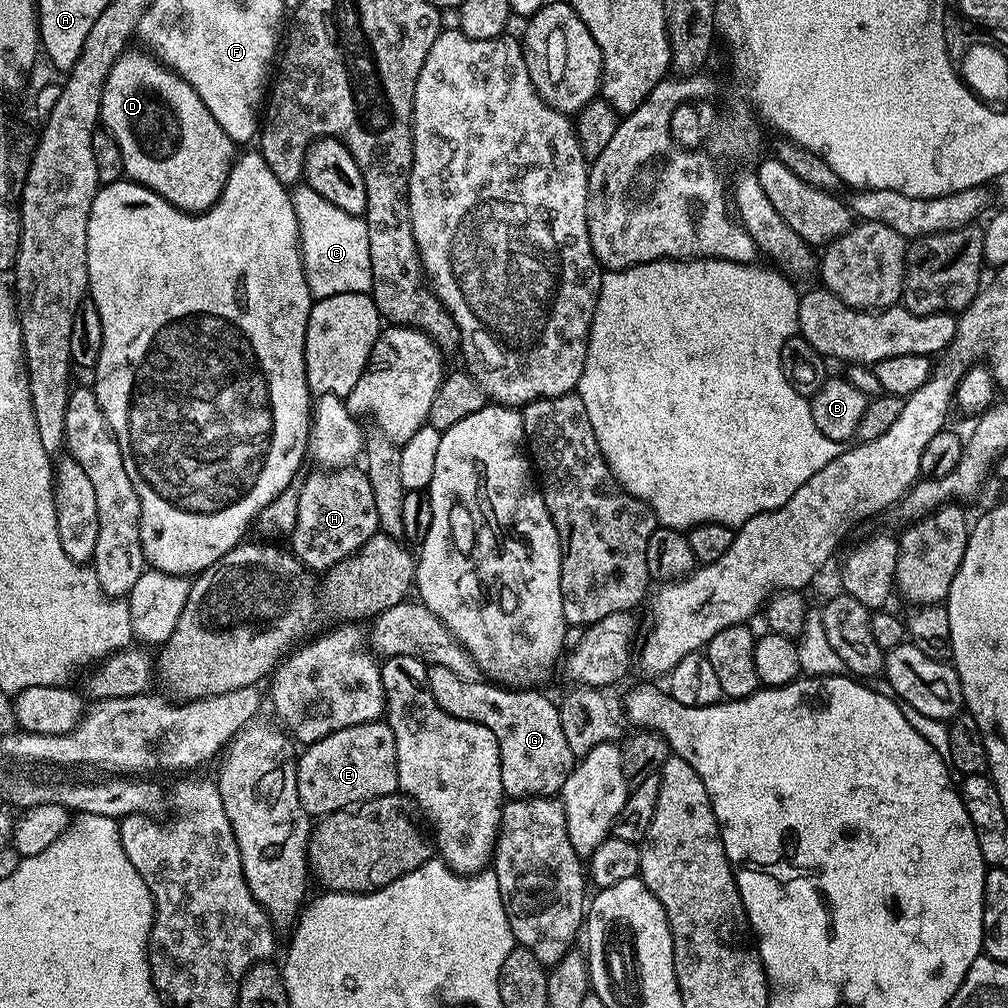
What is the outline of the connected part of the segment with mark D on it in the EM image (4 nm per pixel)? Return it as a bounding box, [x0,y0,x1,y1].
[100,50,234,214]

